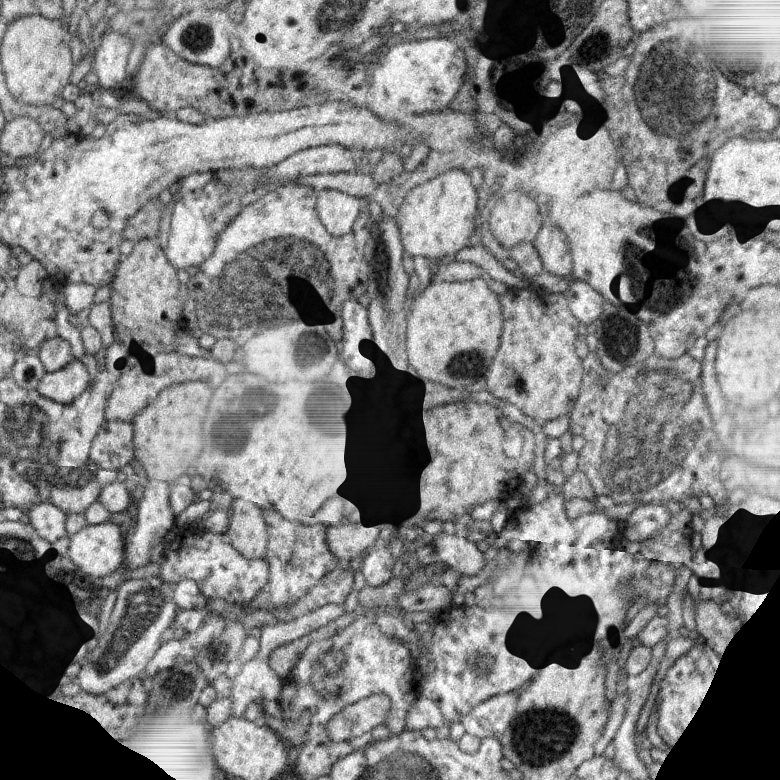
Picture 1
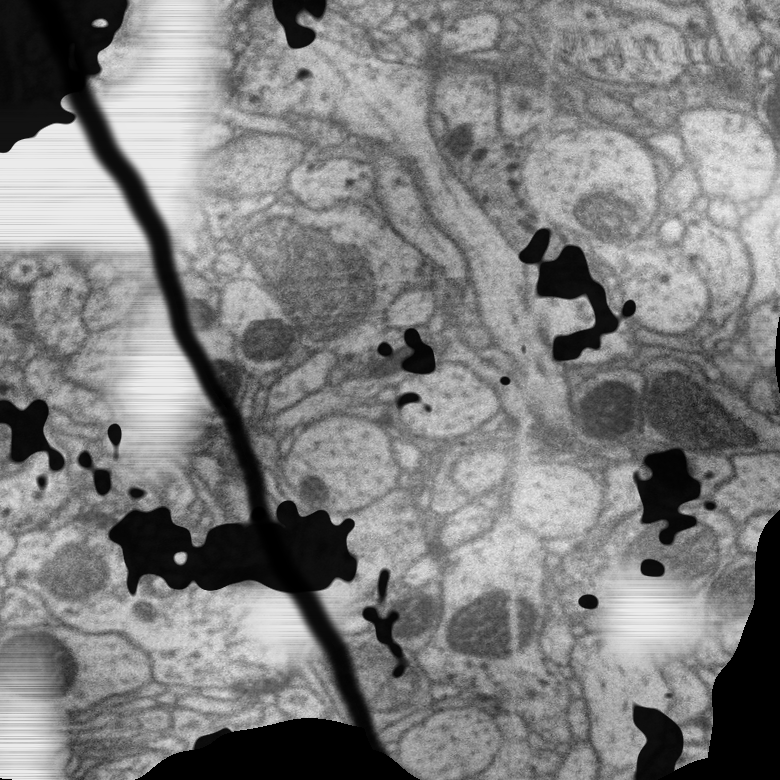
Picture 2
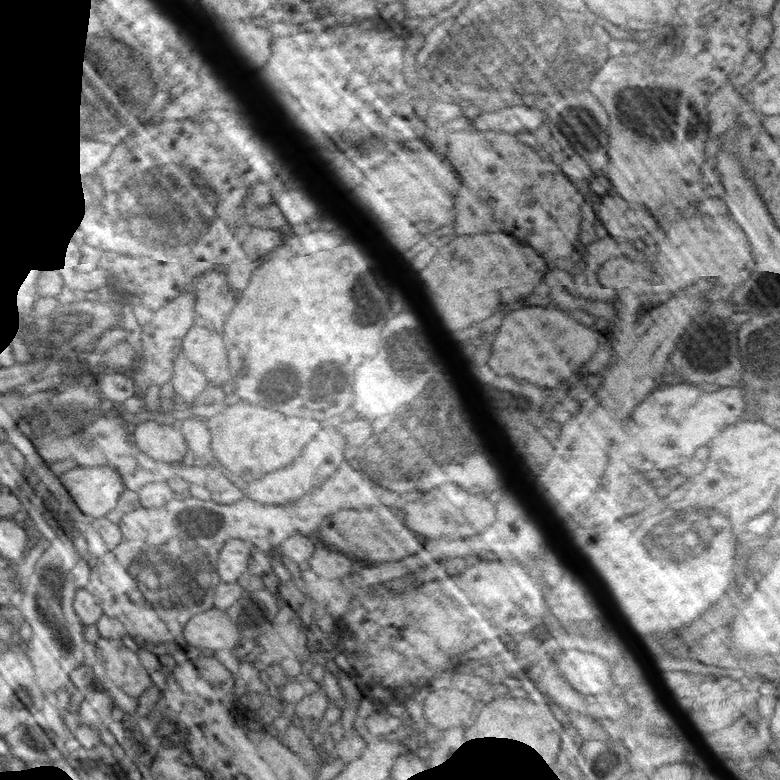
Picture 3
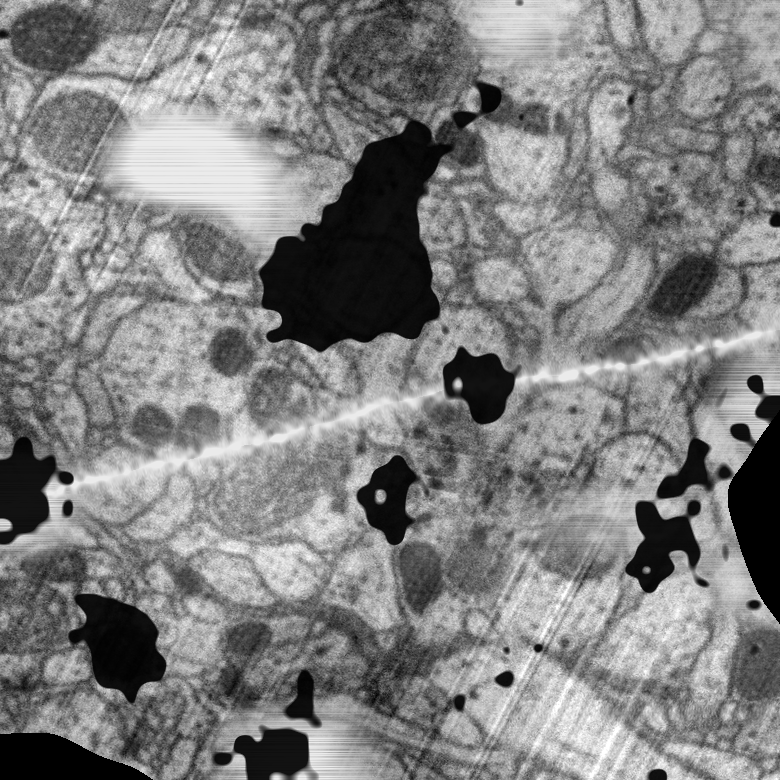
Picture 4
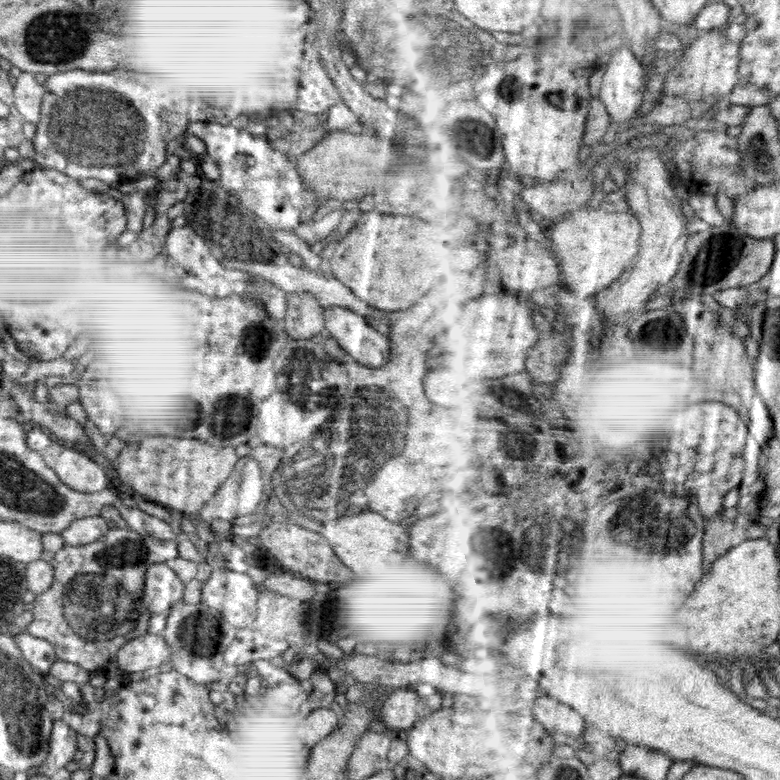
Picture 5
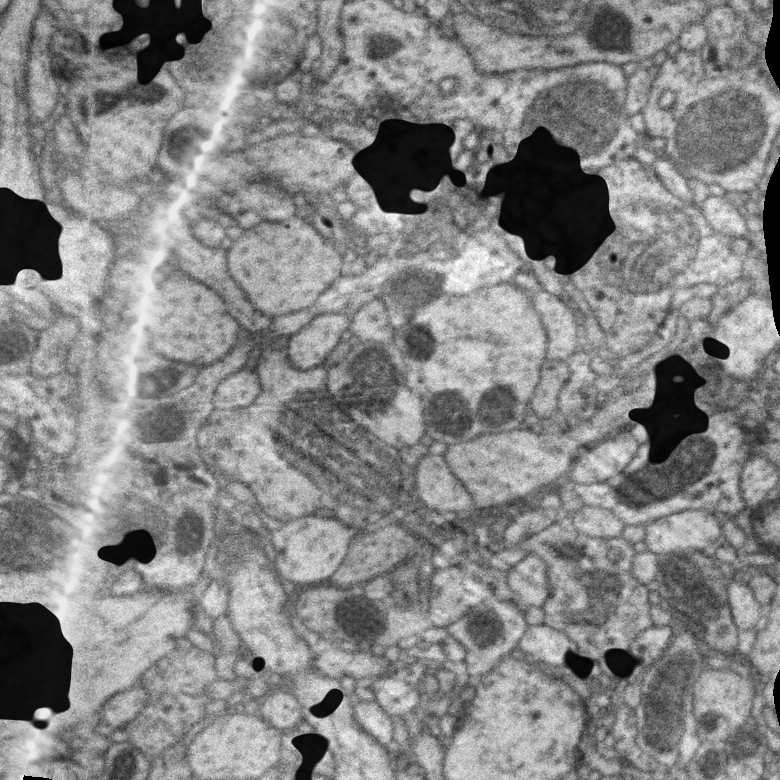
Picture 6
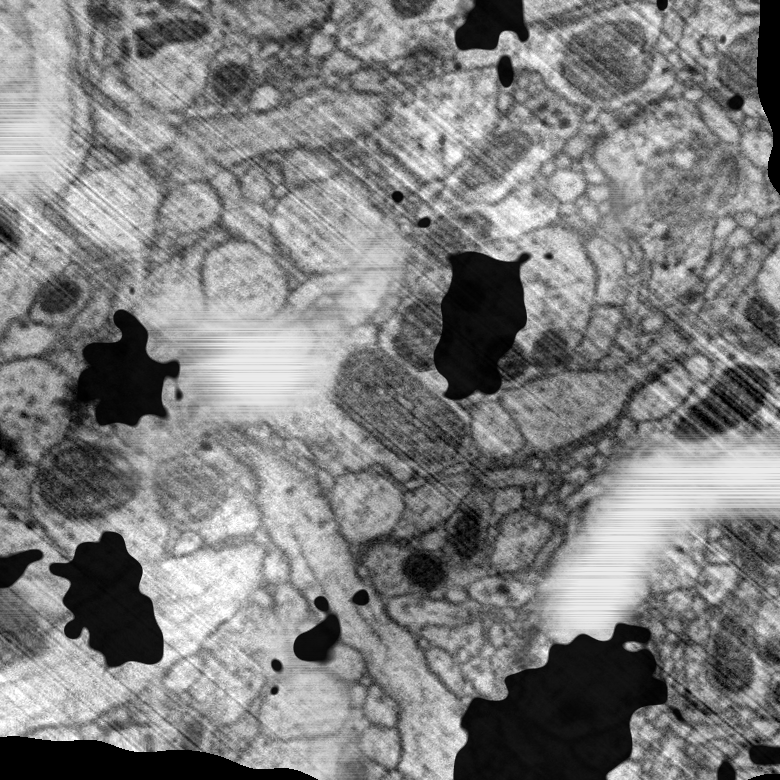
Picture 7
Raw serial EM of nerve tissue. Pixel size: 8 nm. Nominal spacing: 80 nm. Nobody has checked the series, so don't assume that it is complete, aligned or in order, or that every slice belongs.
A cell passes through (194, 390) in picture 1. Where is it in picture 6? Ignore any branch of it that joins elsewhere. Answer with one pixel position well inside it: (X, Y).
(497, 469)

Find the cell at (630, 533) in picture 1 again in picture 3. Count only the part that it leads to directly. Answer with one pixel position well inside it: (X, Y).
(426, 4)

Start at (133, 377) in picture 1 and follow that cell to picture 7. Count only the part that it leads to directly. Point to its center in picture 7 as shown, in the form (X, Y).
(497, 434)

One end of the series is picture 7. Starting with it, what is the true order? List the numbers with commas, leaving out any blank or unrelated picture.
7, 6, 5, 4, 3, 2, 1

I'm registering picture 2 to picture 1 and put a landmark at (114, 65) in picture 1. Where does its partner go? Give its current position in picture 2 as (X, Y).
(460, 39)

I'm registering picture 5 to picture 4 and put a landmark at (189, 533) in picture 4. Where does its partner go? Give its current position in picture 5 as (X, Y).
(262, 510)

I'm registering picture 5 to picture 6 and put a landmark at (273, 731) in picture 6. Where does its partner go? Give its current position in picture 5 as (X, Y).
(414, 728)

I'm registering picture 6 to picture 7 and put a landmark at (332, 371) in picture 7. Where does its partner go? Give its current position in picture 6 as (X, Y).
(282, 417)

